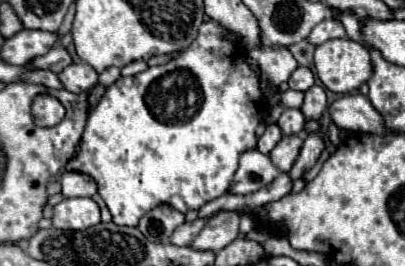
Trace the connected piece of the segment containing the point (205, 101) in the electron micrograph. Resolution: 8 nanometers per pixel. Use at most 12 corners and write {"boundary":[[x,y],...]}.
{"boundary":[[216,21],[120,77],[66,171],[116,225],[228,195],[260,79]]}

